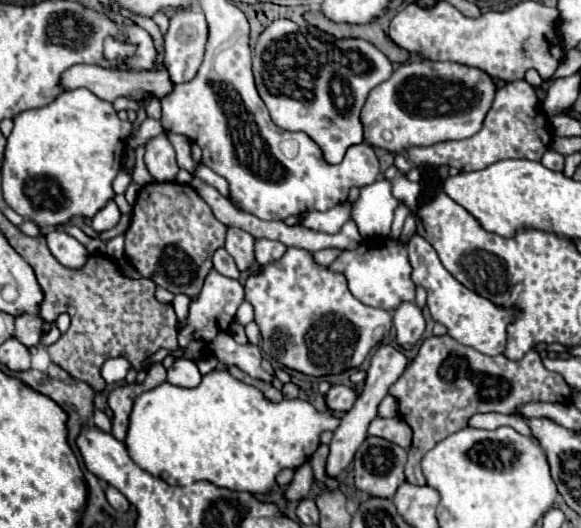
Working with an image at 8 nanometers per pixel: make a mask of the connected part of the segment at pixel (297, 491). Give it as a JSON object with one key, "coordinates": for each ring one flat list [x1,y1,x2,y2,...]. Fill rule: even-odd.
{"coordinates":[[306,463,306,465,302,465,300,469,296,469,294,481,286,487,284,497,286,497,288,501,292,501,292,499,300,499,300,497,306,497,306,495,308,495,308,491,310,491,312,481,314,481,312,467,308,467,308,463]]}

